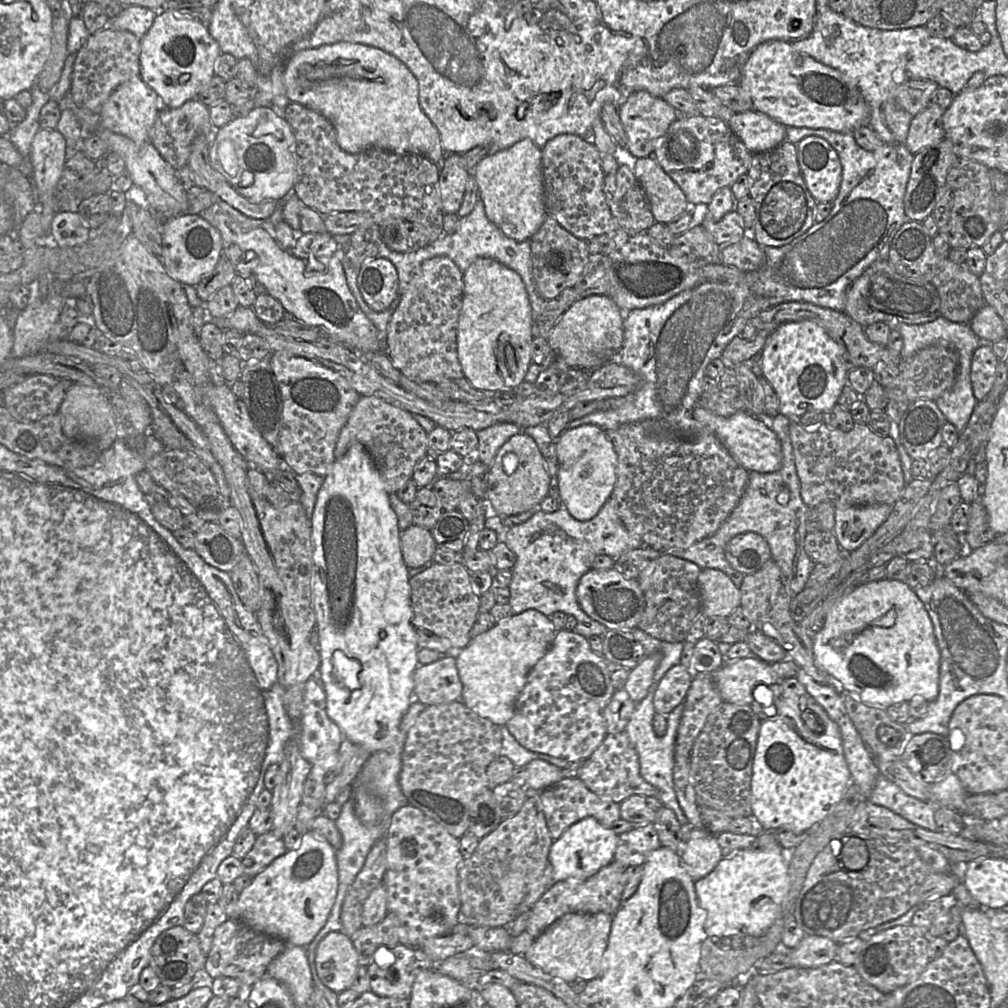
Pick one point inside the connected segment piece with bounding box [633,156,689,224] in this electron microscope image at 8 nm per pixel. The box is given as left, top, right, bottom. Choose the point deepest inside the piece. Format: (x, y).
(666, 199)

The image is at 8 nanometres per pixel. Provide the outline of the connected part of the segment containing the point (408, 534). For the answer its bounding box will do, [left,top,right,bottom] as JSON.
[401,525,436,569]

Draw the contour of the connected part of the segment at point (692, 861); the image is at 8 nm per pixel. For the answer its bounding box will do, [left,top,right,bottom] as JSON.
[681,828,723,882]

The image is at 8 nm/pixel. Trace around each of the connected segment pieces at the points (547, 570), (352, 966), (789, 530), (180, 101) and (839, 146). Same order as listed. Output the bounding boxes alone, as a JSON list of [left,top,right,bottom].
[[504,497,647,639],[315,931,359,993],[664,413,816,596],[140,10,220,108],[565,127,914,431]]

